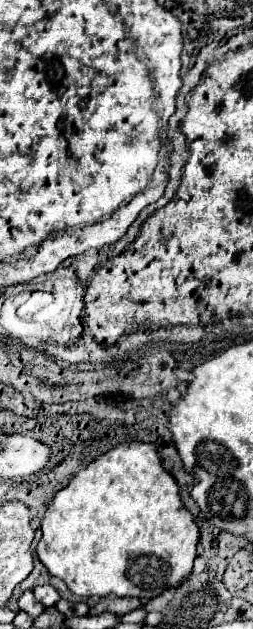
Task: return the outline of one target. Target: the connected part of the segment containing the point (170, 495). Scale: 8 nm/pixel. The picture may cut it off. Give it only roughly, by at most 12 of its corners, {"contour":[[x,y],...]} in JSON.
{"contour":[[154,444],[70,478],[38,558],[76,596],[152,600],[200,530]]}

